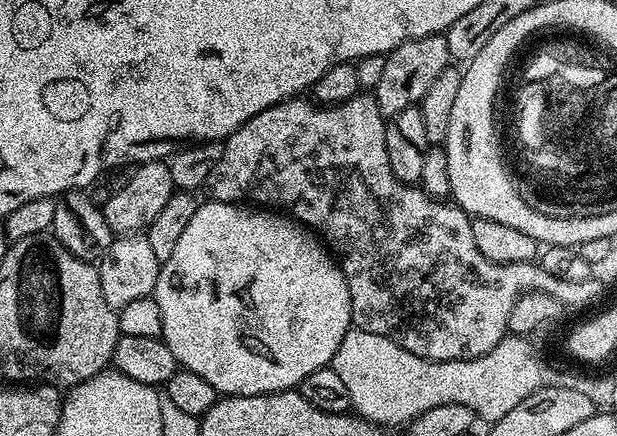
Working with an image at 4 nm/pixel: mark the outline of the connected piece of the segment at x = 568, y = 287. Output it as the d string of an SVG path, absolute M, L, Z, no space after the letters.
M360 93L344 103L332 103L330 105L320 105L307 97L286 99L269 109L261 109L261 113L249 117L249 121L245 121L245 125L241 125L235 132L222 140L223 152L217 161L217 165L213 165L213 169L209 172L205 191L211 194L208 196L216 203L237 203L240 205L248 203L258 205L263 209L278 209L314 232L326 244L332 256L337 260L339 268L343 270L343 276L349 285L352 324L358 330L377 333L381 337L389 337L389 341L409 349L409 353L413 353L422 359L457 361L458 359L476 359L485 353L489 353L493 349L493 345L500 343L504 335L508 334L509 313L513 313L513 305L525 293L549 295L559 305L563 305L563 303L587 303L598 293L600 284L594 278L574 283L551 276L535 261L493 263L487 260L477 249L476 242L473 241L472 216L461 210L460 207L455 206L454 202L434 199L432 195L428 195L423 190L422 186L403 183L395 176L389 165L389 153L385 149L386 128L385 116L378 108L374 94L371 93Z

